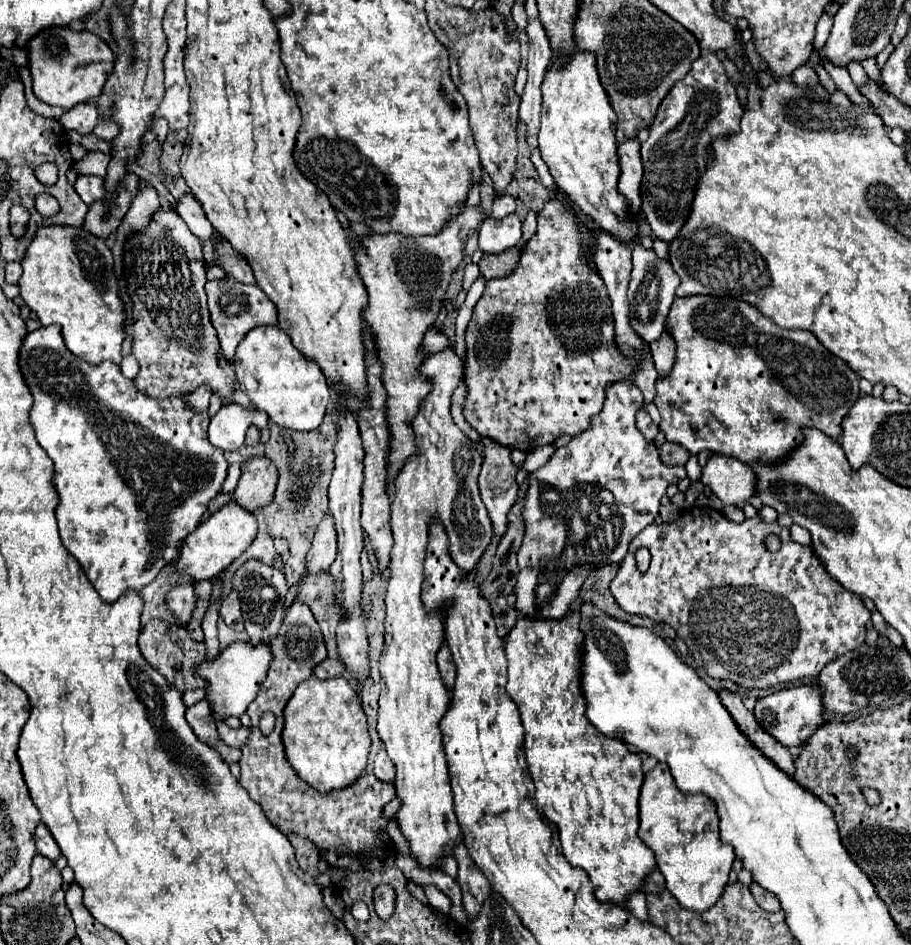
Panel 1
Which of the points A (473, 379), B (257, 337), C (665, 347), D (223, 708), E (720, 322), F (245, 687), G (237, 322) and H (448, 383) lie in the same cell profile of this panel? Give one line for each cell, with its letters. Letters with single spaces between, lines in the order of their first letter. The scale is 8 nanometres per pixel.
A
B
C
D F
E
G
H

